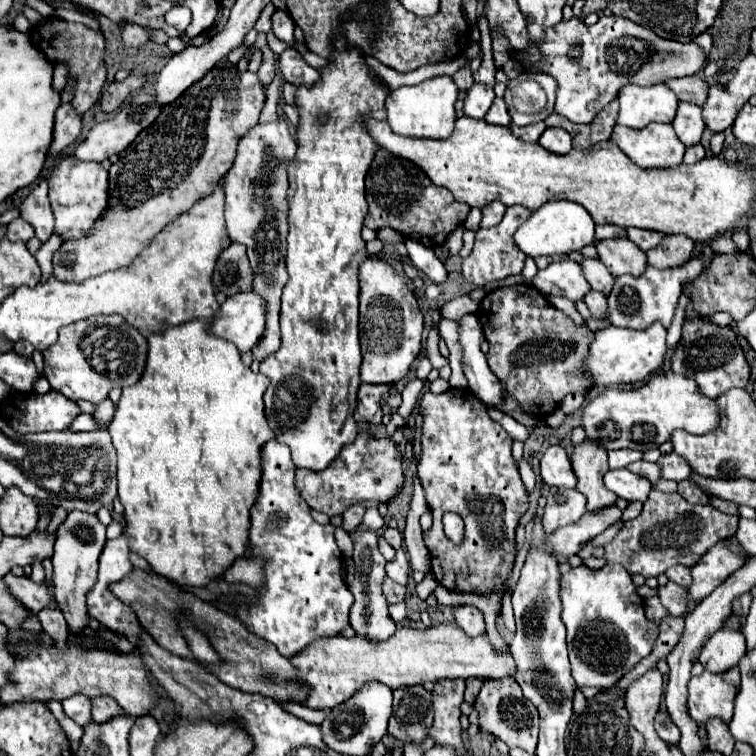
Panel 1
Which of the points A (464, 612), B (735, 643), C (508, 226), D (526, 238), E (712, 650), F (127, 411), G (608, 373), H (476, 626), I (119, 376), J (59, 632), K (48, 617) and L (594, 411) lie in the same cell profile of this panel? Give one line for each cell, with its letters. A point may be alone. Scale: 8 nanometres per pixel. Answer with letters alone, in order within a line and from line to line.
A H
B E
C
D
F
G
I
J K
L

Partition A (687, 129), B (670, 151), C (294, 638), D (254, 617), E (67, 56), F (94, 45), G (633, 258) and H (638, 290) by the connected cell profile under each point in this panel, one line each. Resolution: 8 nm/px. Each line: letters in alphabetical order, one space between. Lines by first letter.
A
B
C D
E F
G
H

